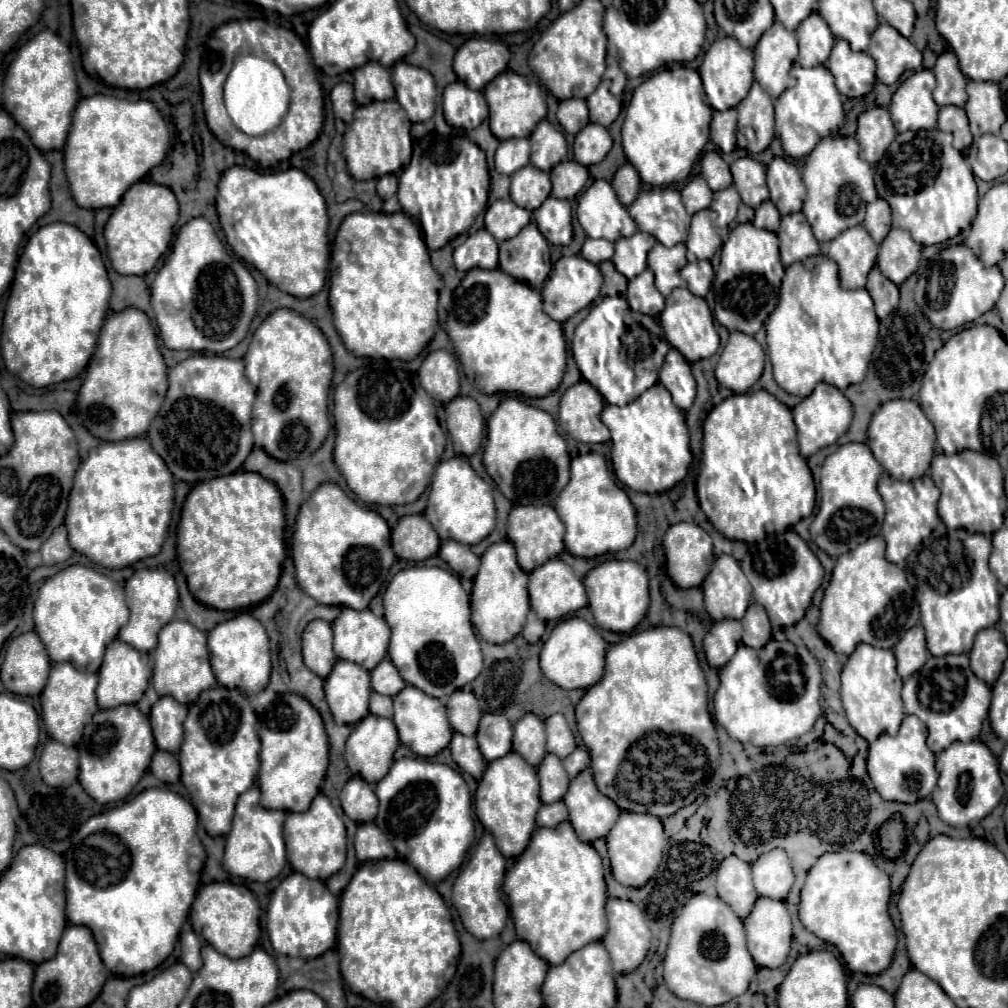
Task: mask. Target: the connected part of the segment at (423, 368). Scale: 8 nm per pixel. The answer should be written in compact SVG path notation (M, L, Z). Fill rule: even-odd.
M444 349L428 353L418 369L418 379L424 391L438 403L452 401L460 391L458 363L454 355Z

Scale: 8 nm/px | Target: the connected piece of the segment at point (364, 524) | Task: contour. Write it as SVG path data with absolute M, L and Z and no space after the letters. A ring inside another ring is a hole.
M322 483L300 507L292 535L292 559L296 567L298 587L322 605L344 605L350 609L366 609L370 599L380 591L392 563L394 551L390 545L388 523L372 509L360 507L336 483Z

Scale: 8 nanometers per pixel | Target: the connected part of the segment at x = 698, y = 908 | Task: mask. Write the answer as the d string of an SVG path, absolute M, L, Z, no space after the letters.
M706 893L692 895L670 929L664 957L666 987L680 999L714 1007L744 995L756 971L758 967L746 949L742 919L720 897Z

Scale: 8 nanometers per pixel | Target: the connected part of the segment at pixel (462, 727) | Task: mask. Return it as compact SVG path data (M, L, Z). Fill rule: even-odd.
M454 691L446 703L446 709L448 709L448 721L454 731L462 735L474 735L478 731L482 709L472 693Z

